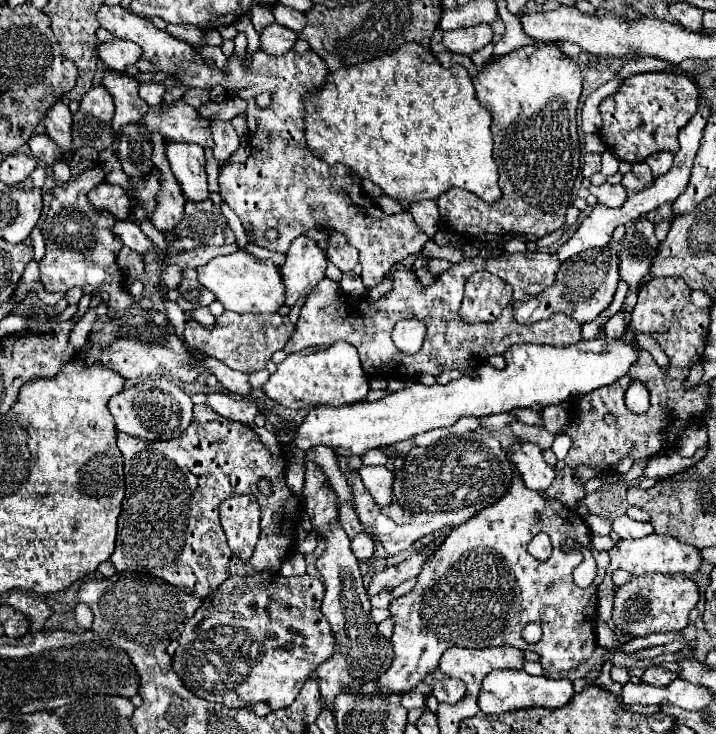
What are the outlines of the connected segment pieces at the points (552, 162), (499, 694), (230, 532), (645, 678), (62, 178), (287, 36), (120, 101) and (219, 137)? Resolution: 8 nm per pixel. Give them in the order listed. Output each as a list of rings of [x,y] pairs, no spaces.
[[[536,44],[514,50],[504,58],[486,62],[484,68],[474,76],[476,98],[492,114],[492,134],[494,134],[494,158],[498,158],[500,168],[500,190],[502,198],[488,204],[478,200],[472,192],[450,188],[438,198],[438,210],[442,224],[456,234],[466,238],[480,238],[484,234],[530,234],[546,236],[556,232],[566,222],[566,210],[572,204],[572,188],[580,168],[580,142],[576,134],[576,108],[582,92],[582,74],[576,62],[564,56],[554,44]]]
[[[504,670],[504,672],[490,672],[478,696],[478,706],[484,714],[500,714],[506,710],[528,708],[528,706],[542,706],[542,708],[564,708],[574,696],[574,686],[568,678],[546,678],[546,676],[530,676],[524,670]]]
[[[232,496],[220,506],[220,522],[224,526],[230,550],[243,561],[254,551],[260,534],[261,512],[254,496]]]
[[[650,666],[644,674],[642,674],[642,682],[646,684],[652,684],[652,686],[666,686],[668,682],[672,682],[678,674],[676,672],[668,672],[668,670],[662,670],[662,668],[656,668],[656,666]]]
[[[64,154],[64,162],[54,166],[54,178],[56,178],[56,184],[64,184],[64,182],[70,180],[70,170],[68,170],[68,166],[66,166],[66,160],[68,160],[70,156],[72,156],[72,154]]]
[[[274,22],[274,24],[266,26],[260,34],[260,50],[268,52],[268,54],[284,54],[284,52],[292,50],[296,38],[298,38],[296,32],[290,32],[288,28]]]
[[[116,70],[104,72],[104,86],[114,96],[116,114],[112,118],[112,130],[114,136],[120,134],[120,130],[130,122],[140,122],[144,118],[144,112],[148,112],[148,104],[138,96],[138,82],[132,76],[126,76]]]
[[[212,120],[210,128],[214,138],[214,158],[218,160],[218,164],[224,164],[230,158],[230,154],[240,146],[240,140],[230,122]]]

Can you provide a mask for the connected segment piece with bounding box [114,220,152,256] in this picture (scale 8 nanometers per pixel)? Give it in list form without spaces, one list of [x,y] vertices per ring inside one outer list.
[[[118,220],[114,226],[116,236],[120,236],[120,240],[134,252],[138,252],[140,256],[146,256],[148,252],[152,252],[152,242],[150,238],[140,230],[138,224],[132,224],[128,220]]]

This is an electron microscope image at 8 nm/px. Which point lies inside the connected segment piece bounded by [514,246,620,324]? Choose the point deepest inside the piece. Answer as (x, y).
(585, 285)

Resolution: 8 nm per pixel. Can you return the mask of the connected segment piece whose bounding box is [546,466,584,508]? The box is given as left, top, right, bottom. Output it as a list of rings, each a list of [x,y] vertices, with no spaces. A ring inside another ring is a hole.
[[[564,468],[556,472],[556,480],[548,486],[546,496],[560,500],[564,506],[572,508],[574,502],[584,498],[584,484],[572,476],[572,468]]]

